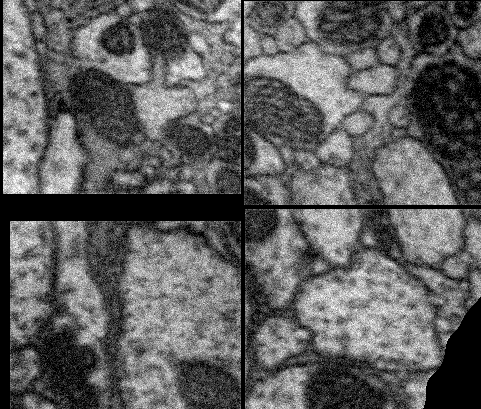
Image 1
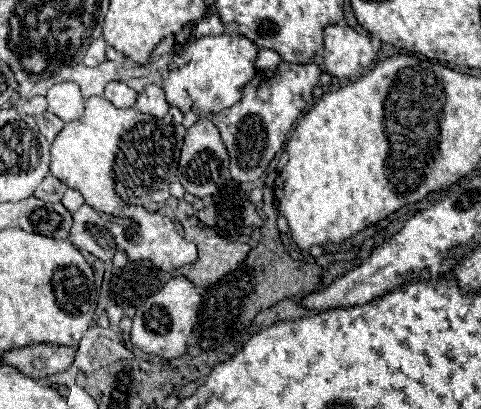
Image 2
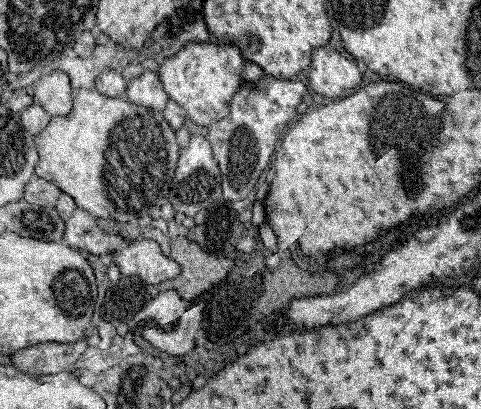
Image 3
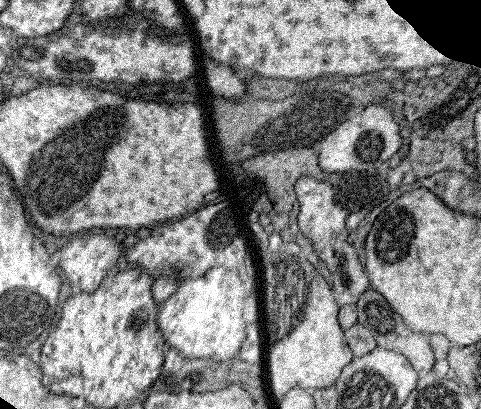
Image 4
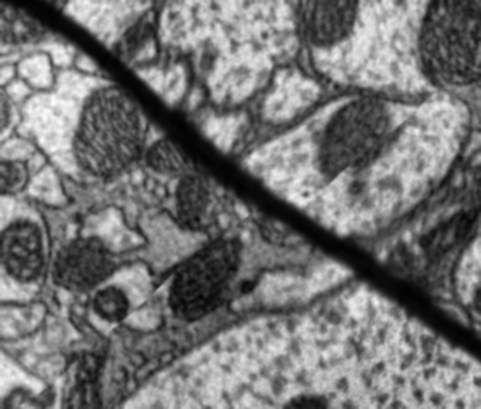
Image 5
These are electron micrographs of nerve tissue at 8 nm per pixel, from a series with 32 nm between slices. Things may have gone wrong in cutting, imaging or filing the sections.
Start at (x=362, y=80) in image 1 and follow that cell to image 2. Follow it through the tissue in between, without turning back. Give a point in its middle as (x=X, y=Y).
(x=66, y=100)

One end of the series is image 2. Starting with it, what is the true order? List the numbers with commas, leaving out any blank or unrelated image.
2, 4, 3, 5, 1

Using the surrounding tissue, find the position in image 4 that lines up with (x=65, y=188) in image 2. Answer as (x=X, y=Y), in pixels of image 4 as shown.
(x=347, y=333)

